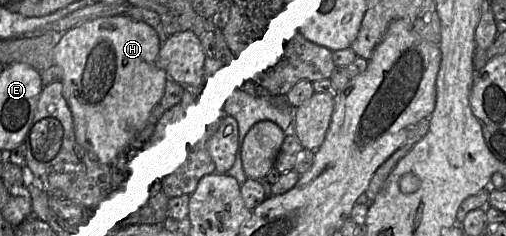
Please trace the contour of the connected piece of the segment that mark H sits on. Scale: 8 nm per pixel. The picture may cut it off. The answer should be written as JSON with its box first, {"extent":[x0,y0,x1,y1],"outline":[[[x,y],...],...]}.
{"extent":[53,16,167,167],"outline":[[[128,16],[100,17],[66,31],[53,49],[54,65],[62,70],[62,93],[73,117],[76,141],[91,157],[110,167],[119,167],[124,161],[135,159],[137,146],[148,141],[155,131],[155,124],[150,123],[153,110],[160,103],[167,82],[167,73],[160,67],[160,42],[156,32],[149,25]]]}

